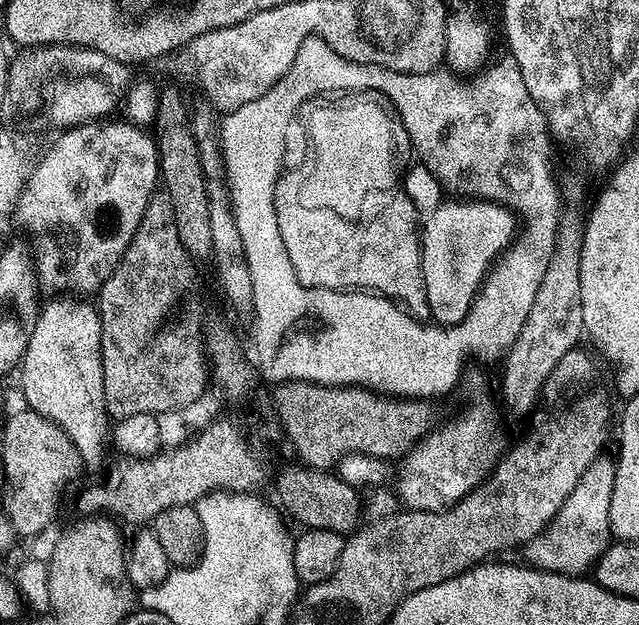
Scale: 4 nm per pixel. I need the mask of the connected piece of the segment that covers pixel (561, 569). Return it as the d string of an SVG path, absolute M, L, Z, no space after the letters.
M581 481L560 506L552 522L526 545L527 562L541 571L553 571L555 575L583 576L595 568L602 553L610 546L608 510L610 490L591 491L587 482Z

